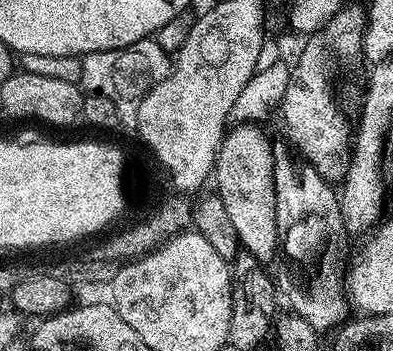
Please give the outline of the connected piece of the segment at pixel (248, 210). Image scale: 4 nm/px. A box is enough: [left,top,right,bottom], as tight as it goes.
[215,123,278,263]

